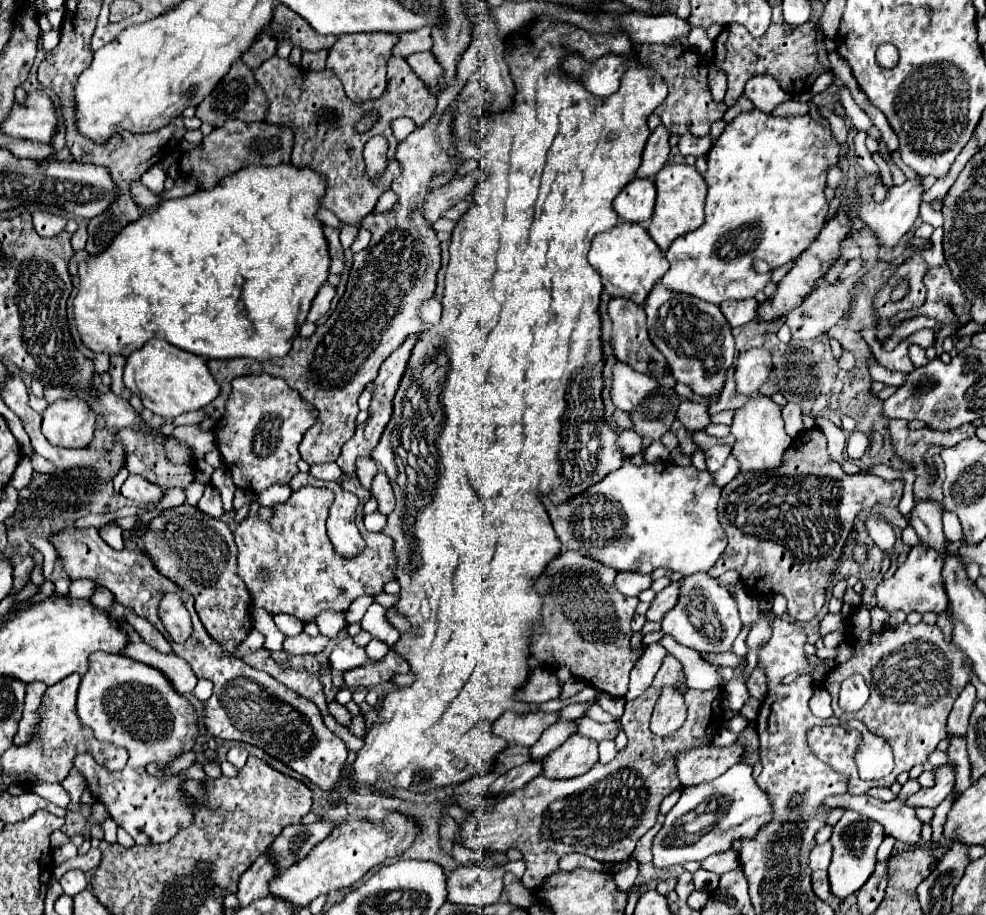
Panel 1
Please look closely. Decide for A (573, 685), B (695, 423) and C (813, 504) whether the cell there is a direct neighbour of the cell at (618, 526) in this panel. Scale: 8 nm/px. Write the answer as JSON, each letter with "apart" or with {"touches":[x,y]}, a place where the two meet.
{"A":"apart","B":"apart","C":{"touches":[724,533]}}

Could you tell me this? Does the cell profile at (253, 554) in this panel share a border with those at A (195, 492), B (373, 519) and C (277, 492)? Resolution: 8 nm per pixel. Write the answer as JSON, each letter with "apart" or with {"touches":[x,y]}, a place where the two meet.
{"A":"apart","B":{"touches":[368,528]},"C":{"touches":[283,501]}}

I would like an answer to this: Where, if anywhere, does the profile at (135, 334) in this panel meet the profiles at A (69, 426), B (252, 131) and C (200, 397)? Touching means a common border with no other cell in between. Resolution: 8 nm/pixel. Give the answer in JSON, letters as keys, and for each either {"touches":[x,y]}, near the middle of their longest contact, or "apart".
{"A":"apart","B":{"touches":[244,168]},"C":{"touches":[172,345]}}

